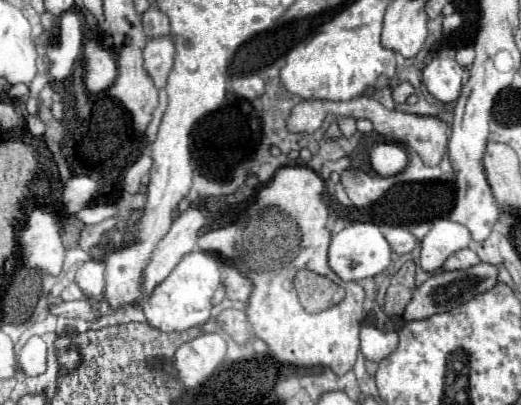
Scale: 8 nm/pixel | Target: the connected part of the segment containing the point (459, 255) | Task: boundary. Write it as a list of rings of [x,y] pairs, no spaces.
[[[460,249],[460,251],[456,251],[454,255],[450,255],[450,257],[444,261],[442,271],[468,269],[468,267],[472,267],[472,265],[476,265],[476,263],[480,263],[480,259],[478,259],[478,255],[476,255],[474,251],[470,251],[470,249]]]

